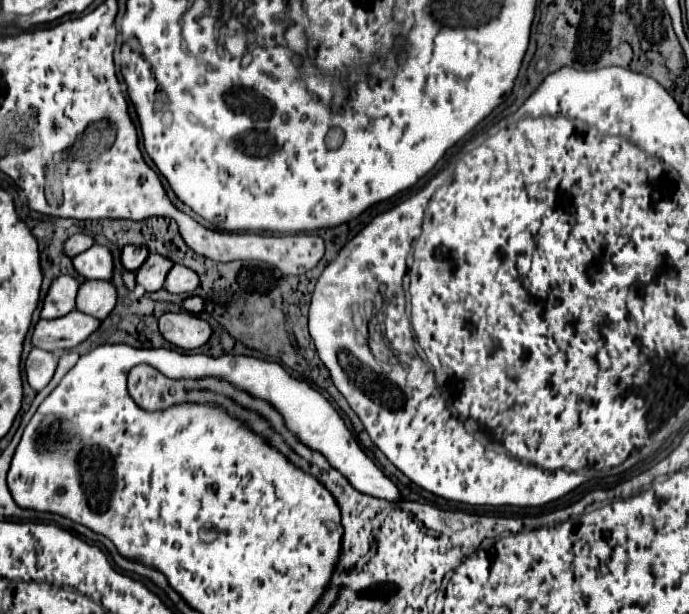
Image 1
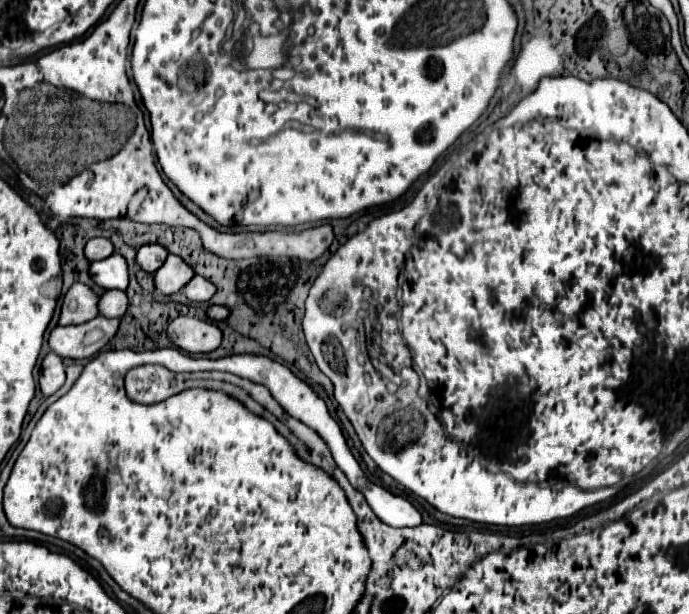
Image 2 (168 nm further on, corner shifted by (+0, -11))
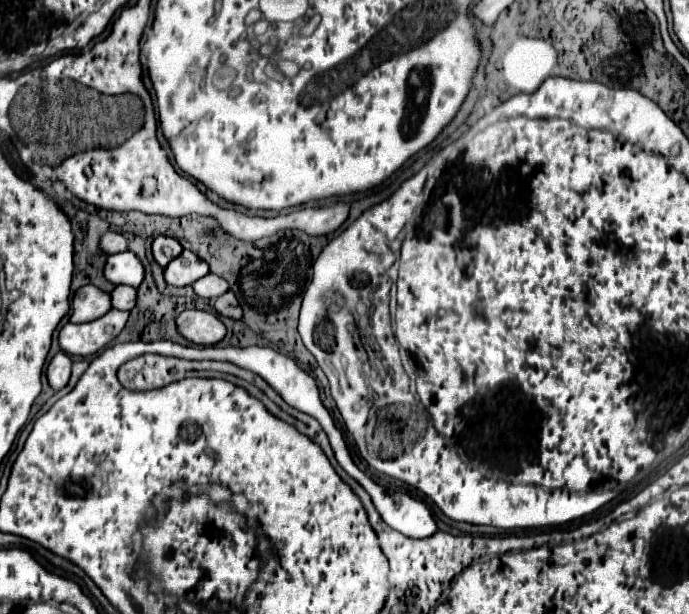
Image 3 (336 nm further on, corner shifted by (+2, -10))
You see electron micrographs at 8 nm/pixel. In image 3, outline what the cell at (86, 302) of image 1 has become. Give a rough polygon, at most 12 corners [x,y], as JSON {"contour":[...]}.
{"contour":[[118,285],[112,291],[112,307],[130,311],[138,289]]}

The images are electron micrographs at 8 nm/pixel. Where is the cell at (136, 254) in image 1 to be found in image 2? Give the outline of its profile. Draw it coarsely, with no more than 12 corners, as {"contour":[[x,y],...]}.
{"contour":[[156,244],[138,248],[136,262],[154,274],[168,252]]}

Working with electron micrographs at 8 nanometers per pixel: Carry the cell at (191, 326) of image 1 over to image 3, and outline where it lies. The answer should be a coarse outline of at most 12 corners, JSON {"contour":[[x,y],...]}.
{"contour":[[182,311],[178,331],[194,345],[216,345],[226,325],[208,311]]}

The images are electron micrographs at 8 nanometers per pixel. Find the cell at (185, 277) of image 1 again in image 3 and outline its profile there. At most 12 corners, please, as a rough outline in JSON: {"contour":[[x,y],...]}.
{"contour":[[208,273],[194,291],[204,299],[218,299],[228,291],[228,281]]}

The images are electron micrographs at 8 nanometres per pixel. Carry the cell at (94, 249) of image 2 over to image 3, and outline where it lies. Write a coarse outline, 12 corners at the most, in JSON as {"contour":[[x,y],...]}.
{"contour":[[108,231],[100,239],[106,253],[128,249],[124,233]]}

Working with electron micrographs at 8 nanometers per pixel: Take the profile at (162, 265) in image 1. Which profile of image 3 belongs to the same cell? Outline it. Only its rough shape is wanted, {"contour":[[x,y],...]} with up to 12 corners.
{"contour":[[184,251],[166,265],[170,285],[192,285],[210,267],[192,251]]}

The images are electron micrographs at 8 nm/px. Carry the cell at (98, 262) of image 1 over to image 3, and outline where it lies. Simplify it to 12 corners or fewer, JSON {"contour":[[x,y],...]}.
{"contour":[[132,251],[110,255],[104,275],[114,285],[140,287],[144,265]]}

